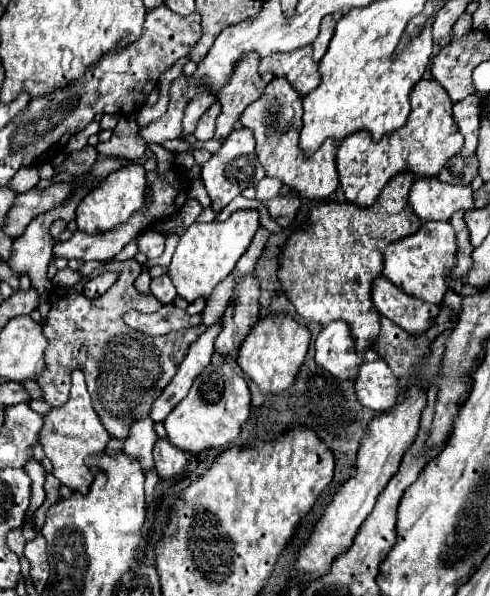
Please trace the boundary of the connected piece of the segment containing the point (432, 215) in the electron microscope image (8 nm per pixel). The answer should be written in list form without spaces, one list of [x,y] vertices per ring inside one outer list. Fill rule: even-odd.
[[[421,177],[411,187],[409,205],[421,221],[449,221],[455,211],[473,209],[473,191],[443,183],[437,177]]]

